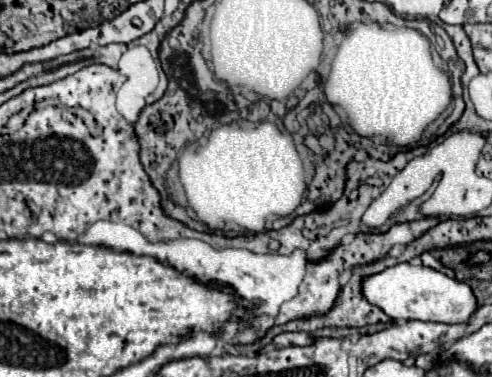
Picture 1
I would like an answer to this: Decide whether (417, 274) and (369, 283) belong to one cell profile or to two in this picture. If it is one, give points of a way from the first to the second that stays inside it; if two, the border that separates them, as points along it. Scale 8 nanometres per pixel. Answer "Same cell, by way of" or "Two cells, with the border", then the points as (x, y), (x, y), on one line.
Same cell, by way of (393, 283)

